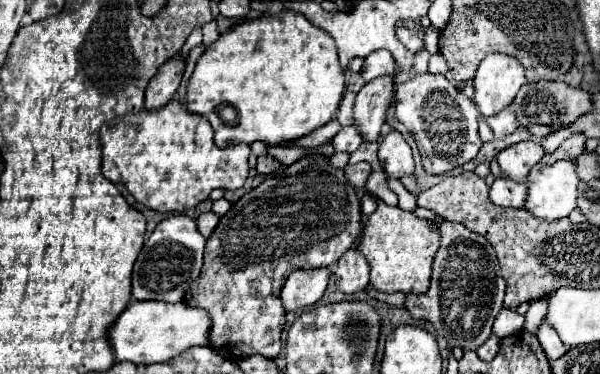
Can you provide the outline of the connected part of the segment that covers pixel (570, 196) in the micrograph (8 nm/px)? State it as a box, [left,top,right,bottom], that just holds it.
[525,161,579,219]

